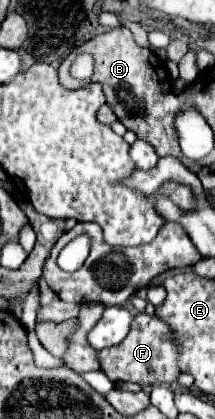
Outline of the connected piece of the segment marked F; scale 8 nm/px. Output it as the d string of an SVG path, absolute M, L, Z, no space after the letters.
M140 312L134 322L128 338L120 342L120 346L112 346L108 350L98 352L100 370L112 380L112 382L136 382L142 388L154 386L154 384L170 384L178 380L180 368L178 368L178 344L172 328L160 320L156 314Z

